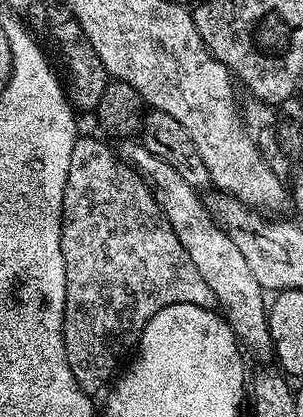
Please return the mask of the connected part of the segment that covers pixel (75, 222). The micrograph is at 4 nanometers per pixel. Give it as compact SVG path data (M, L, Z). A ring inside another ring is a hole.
M76 138L73 153L69 153L69 177L63 190L61 253L65 257L67 274L63 314L65 355L69 357L69 369L73 369L80 391L102 392L116 378L124 362L123 355L132 354L133 345L138 344L153 313L174 303L216 306L213 289L205 285L201 273L197 273L193 261L189 261L185 245L177 241L155 199L155 192L138 171L128 167L99 139Z

